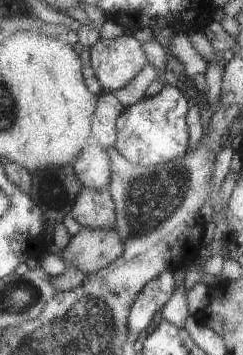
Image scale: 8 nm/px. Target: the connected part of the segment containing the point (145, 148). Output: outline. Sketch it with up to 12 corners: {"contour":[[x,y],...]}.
{"contour":[[164,85],[125,108],[115,148],[152,167],[188,152],[188,99]]}

